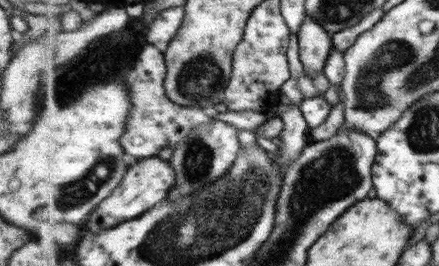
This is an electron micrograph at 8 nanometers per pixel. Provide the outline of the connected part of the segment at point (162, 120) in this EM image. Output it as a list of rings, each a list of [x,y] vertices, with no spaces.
[[[148,44],[140,54],[134,69],[133,81],[129,82],[130,97],[133,109],[129,113],[126,133],[121,137],[122,143],[132,161],[157,157],[161,150],[179,144],[193,129],[202,124],[213,122],[201,108],[183,106],[173,102],[166,93],[164,86],[167,77],[167,66],[164,53],[154,45]]]

